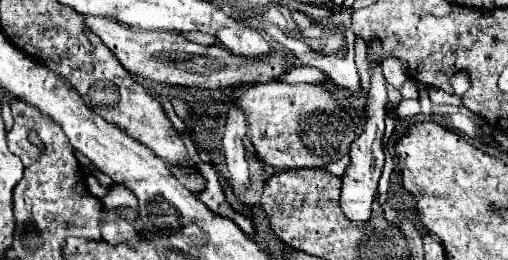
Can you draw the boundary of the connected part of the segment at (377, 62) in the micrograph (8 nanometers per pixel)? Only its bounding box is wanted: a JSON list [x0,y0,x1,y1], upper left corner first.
[340,39,388,223]

